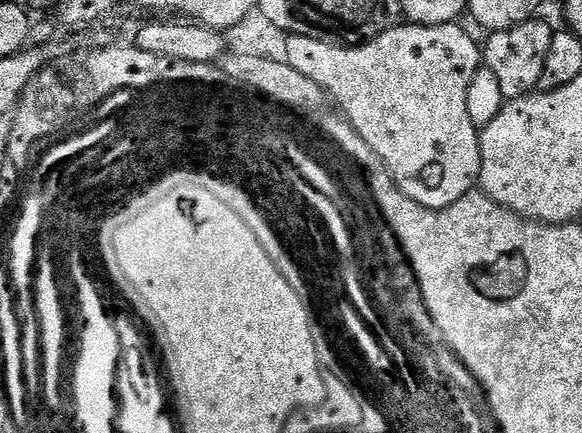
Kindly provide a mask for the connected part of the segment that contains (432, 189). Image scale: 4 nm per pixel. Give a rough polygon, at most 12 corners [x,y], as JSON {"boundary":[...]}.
{"boundary":[[458,22],[353,46],[285,37],[408,198],[475,191]]}

